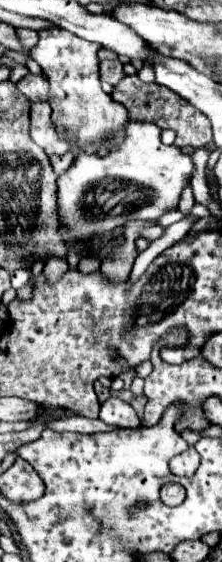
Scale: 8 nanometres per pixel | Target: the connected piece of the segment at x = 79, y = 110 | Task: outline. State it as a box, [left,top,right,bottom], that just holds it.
[31,27,131,155]

